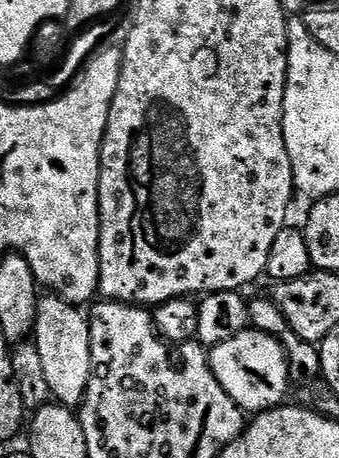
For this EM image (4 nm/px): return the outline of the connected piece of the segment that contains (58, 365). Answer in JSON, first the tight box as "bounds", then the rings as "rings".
{"bounds":[34,295,92,409],"rings":[[[41,295],[34,343],[38,346],[38,354],[42,354],[42,367],[46,382],[50,382],[53,401],[63,404],[65,408],[79,409],[92,373],[87,315],[77,305],[66,303],[61,296]]]}

